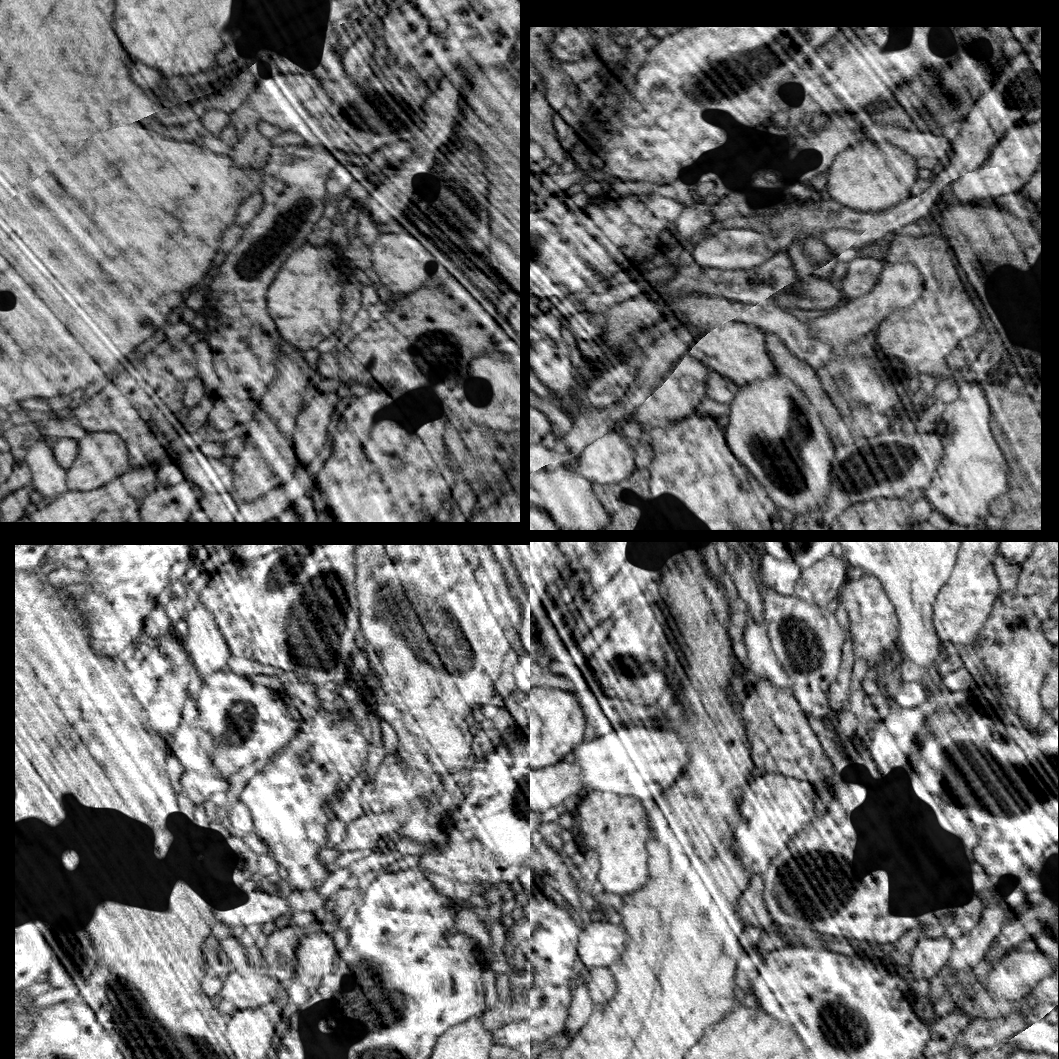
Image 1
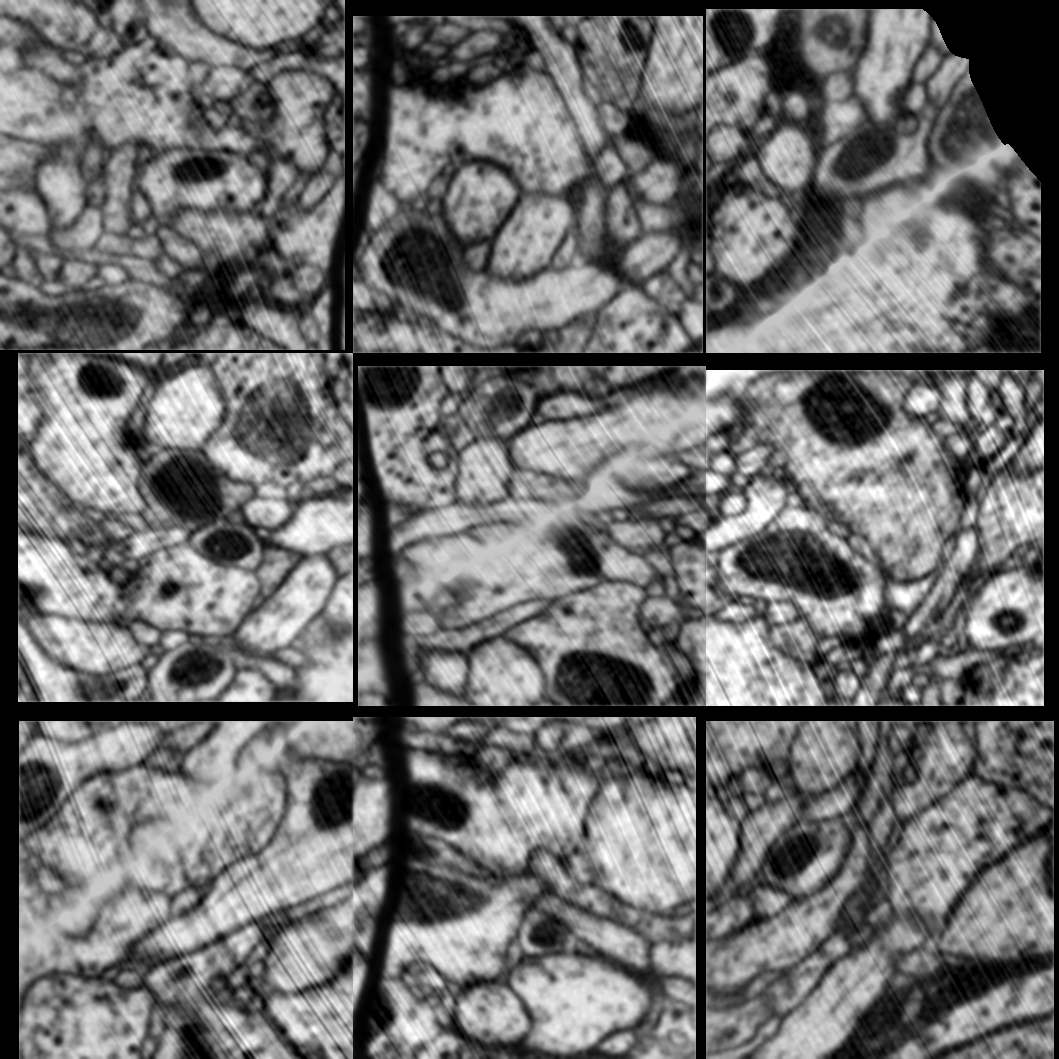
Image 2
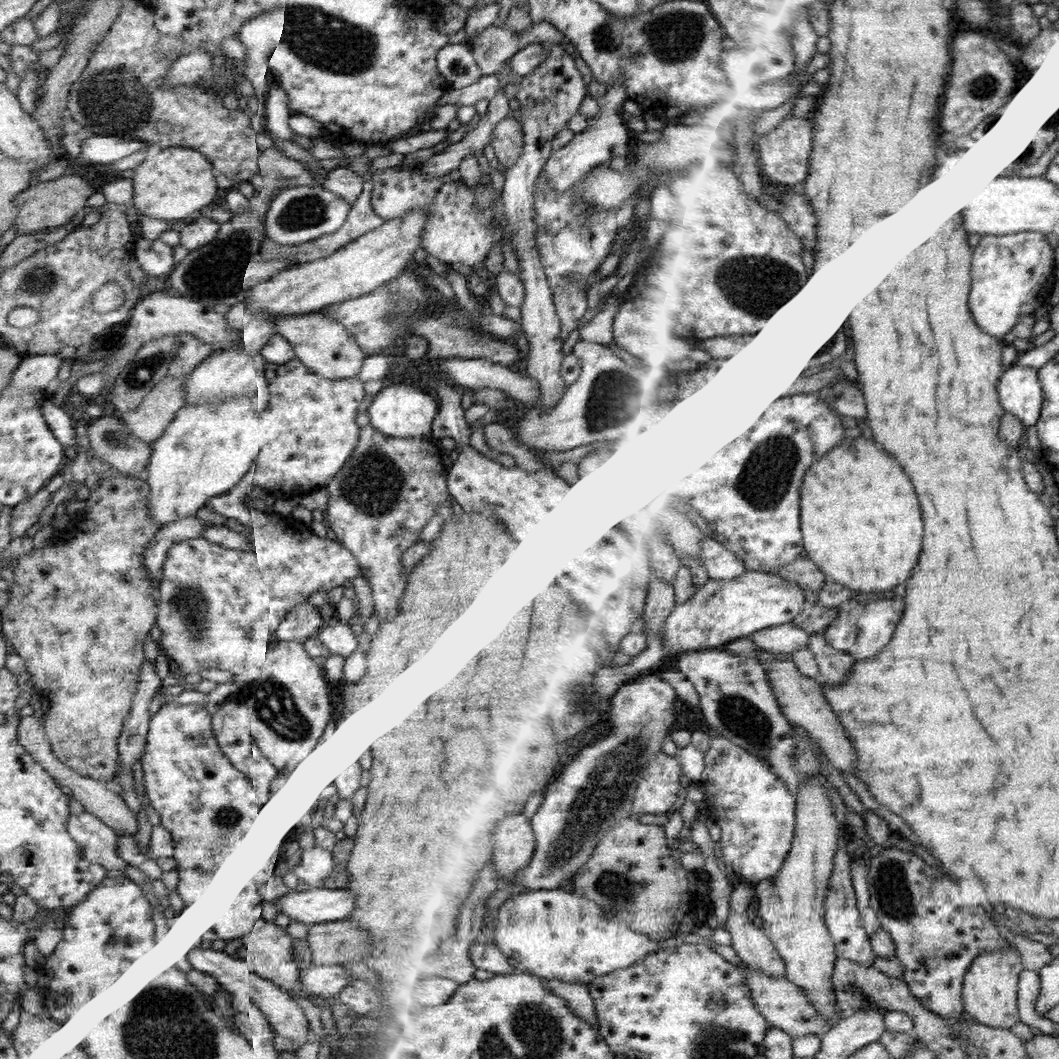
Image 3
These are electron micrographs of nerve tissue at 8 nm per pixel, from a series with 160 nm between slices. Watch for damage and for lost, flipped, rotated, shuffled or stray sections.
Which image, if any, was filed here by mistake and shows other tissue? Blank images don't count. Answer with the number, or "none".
2

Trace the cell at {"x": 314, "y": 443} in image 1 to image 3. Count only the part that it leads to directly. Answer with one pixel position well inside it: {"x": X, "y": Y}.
{"x": 755, "y": 949}

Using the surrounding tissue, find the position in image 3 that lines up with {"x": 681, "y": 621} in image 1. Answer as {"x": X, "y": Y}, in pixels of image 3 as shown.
{"x": 913, "y": 45}

